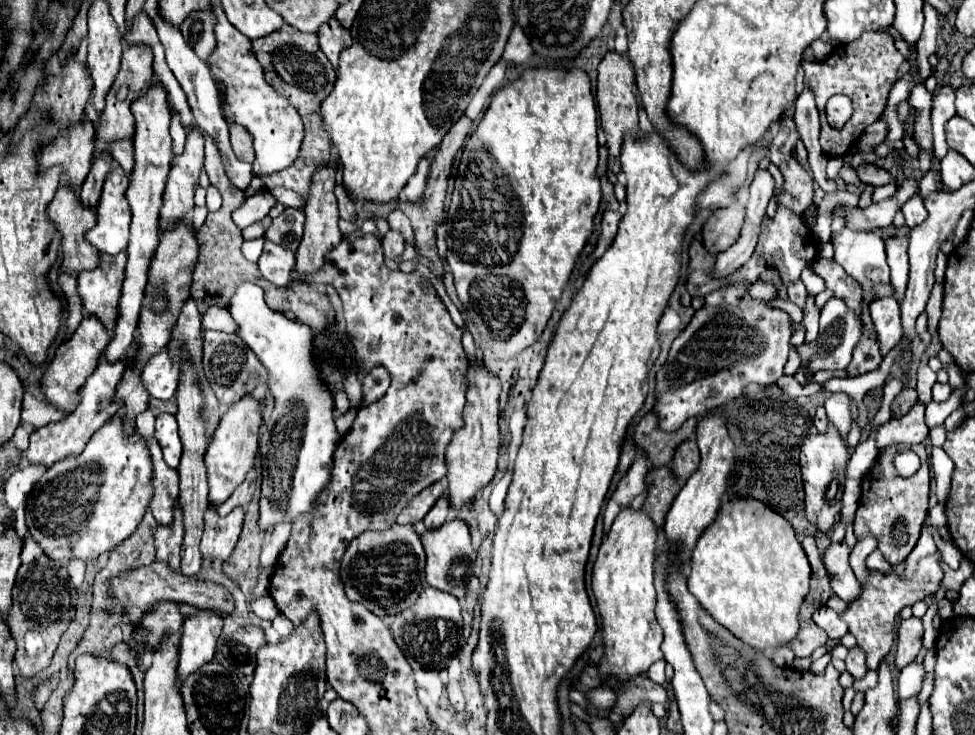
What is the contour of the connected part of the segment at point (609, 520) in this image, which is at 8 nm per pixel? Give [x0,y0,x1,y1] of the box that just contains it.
[604,453,648,531]

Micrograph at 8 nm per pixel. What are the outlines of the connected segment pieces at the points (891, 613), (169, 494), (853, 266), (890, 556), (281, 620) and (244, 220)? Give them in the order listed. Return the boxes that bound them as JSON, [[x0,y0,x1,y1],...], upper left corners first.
[[842,551,944,669],[146,437,180,523],[832,229,890,330],[854,445,930,565],[272,614,294,638],[232,191,276,229]]

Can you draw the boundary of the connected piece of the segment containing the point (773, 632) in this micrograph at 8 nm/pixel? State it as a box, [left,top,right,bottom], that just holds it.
[688,499,810,651]

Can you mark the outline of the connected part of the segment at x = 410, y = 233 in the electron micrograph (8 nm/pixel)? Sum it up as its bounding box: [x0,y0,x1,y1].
[388,211,420,257]

